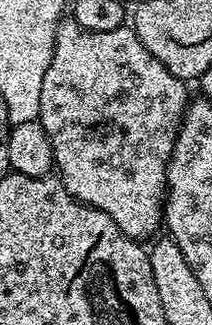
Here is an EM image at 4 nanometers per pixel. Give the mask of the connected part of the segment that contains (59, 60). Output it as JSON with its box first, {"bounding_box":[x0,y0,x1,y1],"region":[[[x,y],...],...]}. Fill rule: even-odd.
{"bounding_box":[38,18,189,242],"region":[[[74,18],[60,20],[51,65],[41,82],[38,119],[39,124],[45,126],[45,134],[49,134],[57,175],[73,198],[109,214],[125,235],[140,242],[150,241],[164,223],[167,163],[183,120],[183,109],[189,103],[187,88],[184,81],[169,74],[169,70],[145,50],[133,30],[90,32]]]}

